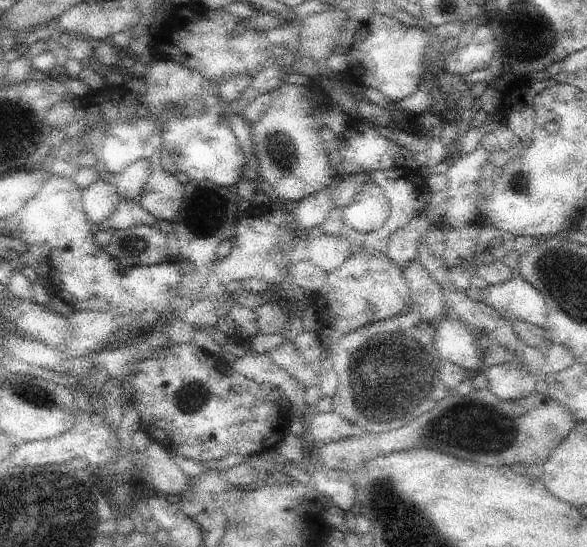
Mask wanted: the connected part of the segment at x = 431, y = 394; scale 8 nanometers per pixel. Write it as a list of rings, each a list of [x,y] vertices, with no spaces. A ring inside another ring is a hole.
[[[419,258],[406,266],[404,275],[412,292],[408,311],[343,335],[330,350],[338,376],[333,412],[373,434],[401,428],[452,393],[439,378],[441,360],[434,345],[436,326],[447,317],[442,288]]]

